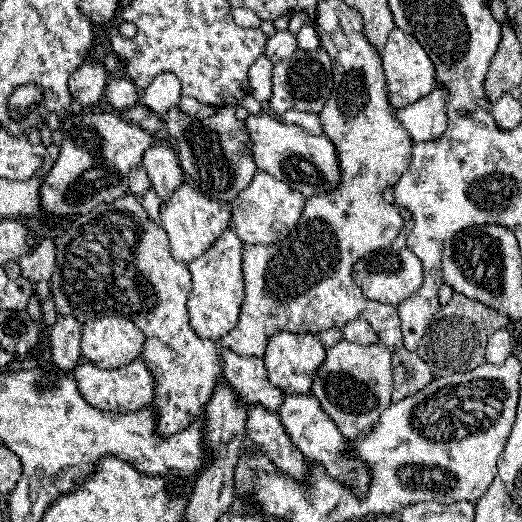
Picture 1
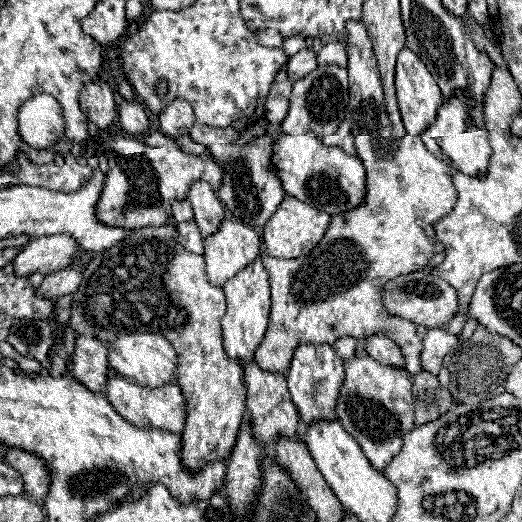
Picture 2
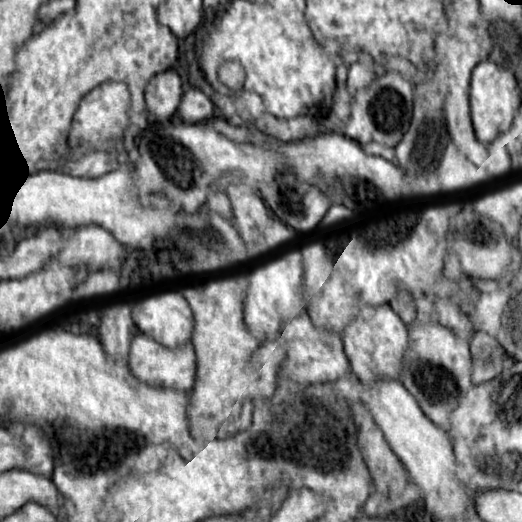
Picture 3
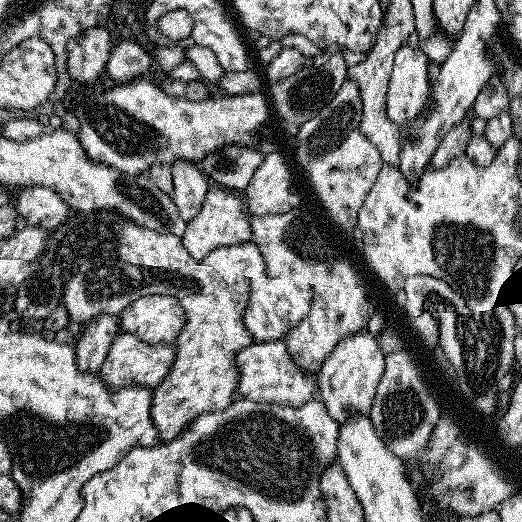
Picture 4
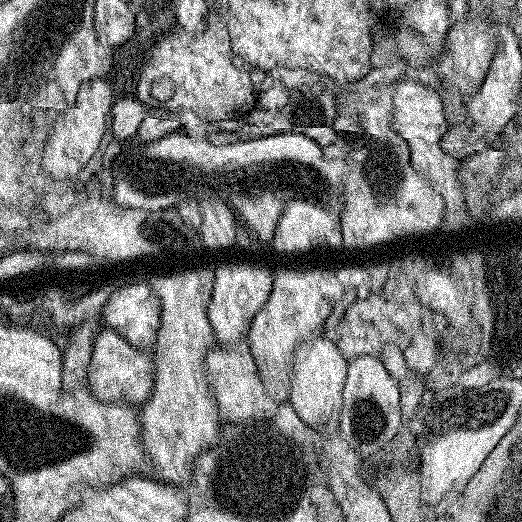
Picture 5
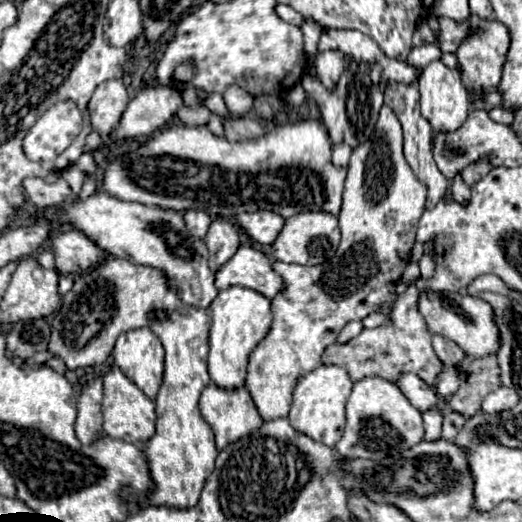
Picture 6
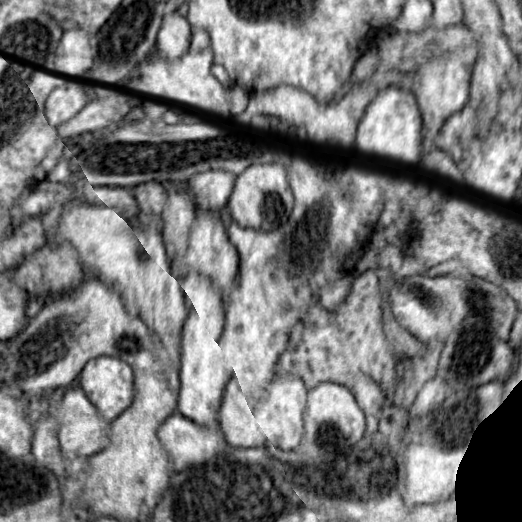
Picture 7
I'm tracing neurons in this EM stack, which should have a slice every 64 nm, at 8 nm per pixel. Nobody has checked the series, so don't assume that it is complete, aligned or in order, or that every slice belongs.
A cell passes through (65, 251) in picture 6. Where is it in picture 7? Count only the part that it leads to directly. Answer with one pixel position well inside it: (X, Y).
(63, 271)

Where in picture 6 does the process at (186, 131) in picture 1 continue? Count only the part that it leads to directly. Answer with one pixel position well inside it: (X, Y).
(264, 227)

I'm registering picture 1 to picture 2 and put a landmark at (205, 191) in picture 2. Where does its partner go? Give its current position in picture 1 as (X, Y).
(168, 163)

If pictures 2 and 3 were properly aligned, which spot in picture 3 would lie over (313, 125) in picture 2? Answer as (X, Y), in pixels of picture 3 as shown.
(378, 133)

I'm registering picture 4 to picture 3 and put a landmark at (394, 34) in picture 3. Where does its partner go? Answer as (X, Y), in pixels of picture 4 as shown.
(335, 19)

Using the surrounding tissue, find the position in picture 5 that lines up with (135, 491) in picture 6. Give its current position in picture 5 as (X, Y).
(119, 462)

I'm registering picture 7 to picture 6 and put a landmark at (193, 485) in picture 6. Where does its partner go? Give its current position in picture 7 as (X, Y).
(144, 498)

